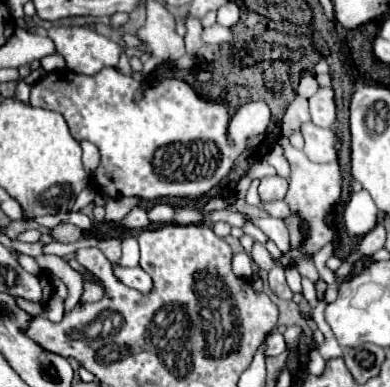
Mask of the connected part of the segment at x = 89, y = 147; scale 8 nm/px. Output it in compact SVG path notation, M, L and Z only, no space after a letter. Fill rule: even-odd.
M81 141L81 147L83 147L83 167L91 175L99 165L99 149L91 141Z

